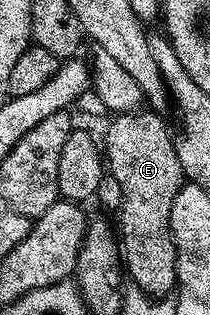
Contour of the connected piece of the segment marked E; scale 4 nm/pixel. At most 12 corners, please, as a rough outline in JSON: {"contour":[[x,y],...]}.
{"contour":[[159,112],[111,118],[102,149],[122,187],[131,284],[177,288],[170,207],[186,184]]}

